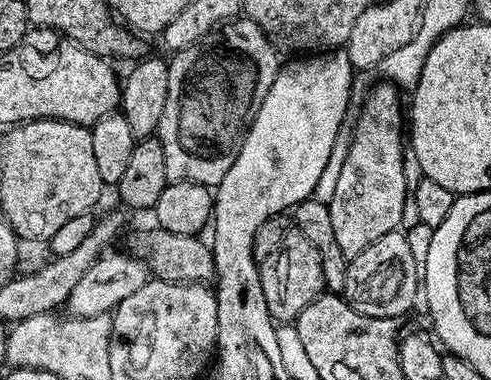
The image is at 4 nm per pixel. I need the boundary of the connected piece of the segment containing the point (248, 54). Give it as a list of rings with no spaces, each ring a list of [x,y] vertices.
[[[238,16],[232,22],[226,22],[216,32],[208,34],[202,42],[196,42],[191,48],[178,50],[168,59],[169,75],[167,76],[167,104],[163,104],[163,116],[157,125],[156,137],[163,144],[163,157],[167,168],[167,180],[170,182],[194,182],[204,186],[215,188],[227,176],[227,168],[235,164],[235,156],[239,156],[239,148],[259,112],[263,108],[263,100],[267,100],[267,92],[271,92],[271,84],[275,84],[275,76],[279,69],[279,51],[273,42],[265,35],[263,28],[255,24],[249,18]]]

